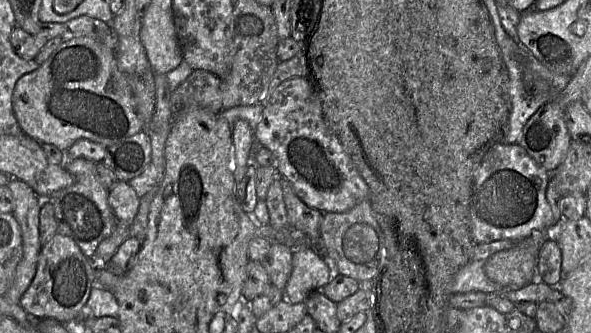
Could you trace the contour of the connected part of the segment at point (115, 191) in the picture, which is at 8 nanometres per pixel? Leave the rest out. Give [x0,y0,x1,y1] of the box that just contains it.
[108,181,141,226]

